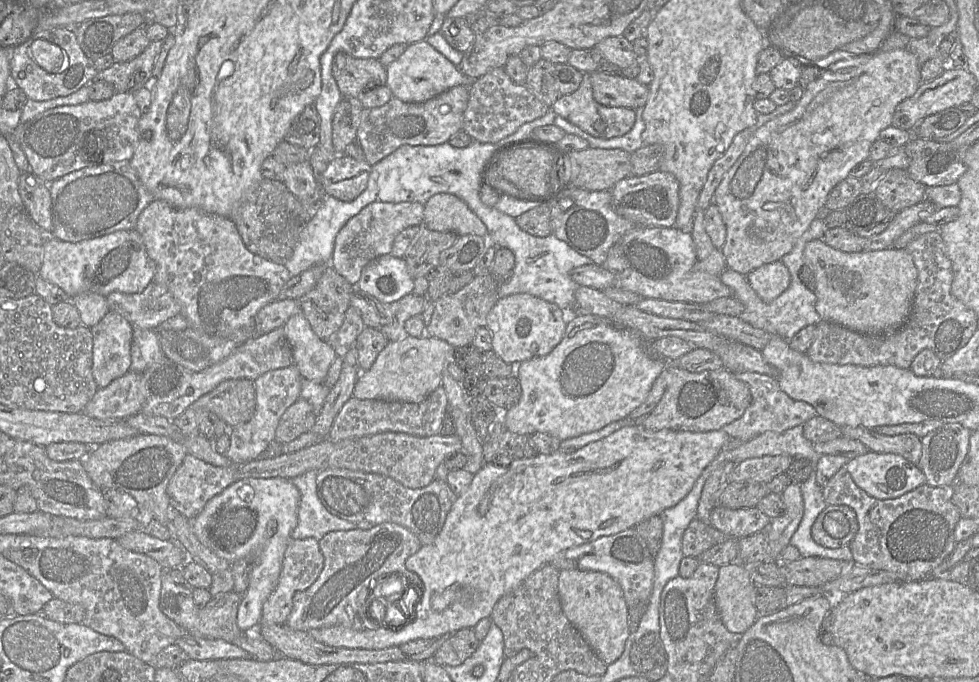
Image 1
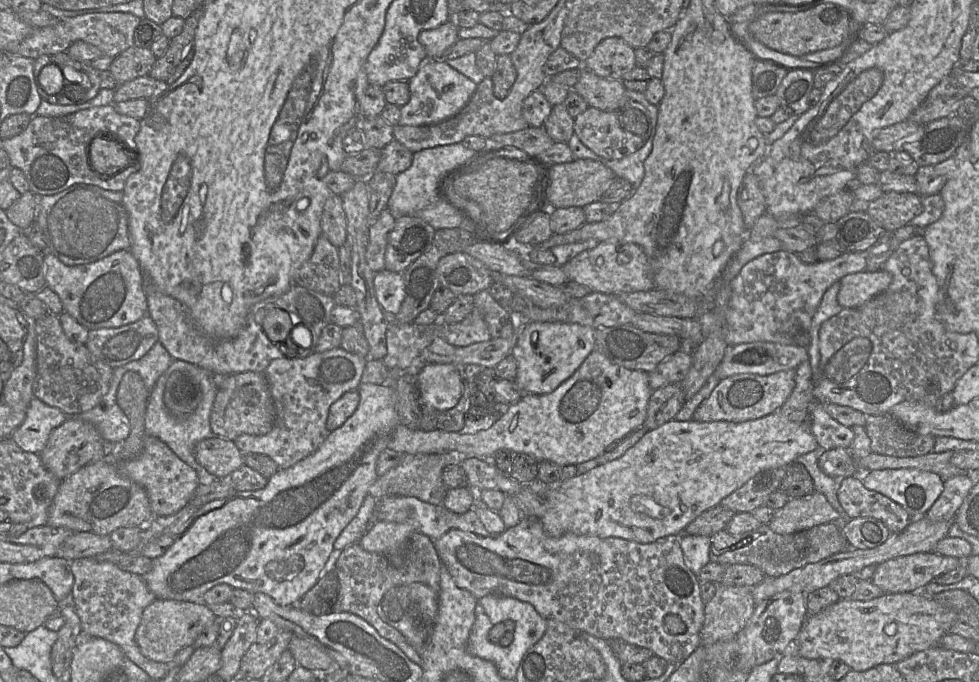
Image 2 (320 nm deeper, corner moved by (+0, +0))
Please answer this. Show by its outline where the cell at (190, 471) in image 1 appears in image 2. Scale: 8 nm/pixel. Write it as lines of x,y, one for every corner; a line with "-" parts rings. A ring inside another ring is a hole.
150,435
144,437
144,447
140,455
122,464
122,473
146,490
155,516
169,516
178,512
191,500
199,486
198,473
182,461
167,444

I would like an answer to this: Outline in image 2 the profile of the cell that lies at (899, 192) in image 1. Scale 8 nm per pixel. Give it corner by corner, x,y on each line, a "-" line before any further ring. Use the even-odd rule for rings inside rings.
884,192
867,209
870,217
886,232
894,232
923,211
922,196
910,192

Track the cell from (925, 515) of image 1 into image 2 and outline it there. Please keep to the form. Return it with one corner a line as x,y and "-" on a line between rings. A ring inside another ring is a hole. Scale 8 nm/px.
859,474
838,480
837,496
849,519
874,517
882,521
891,533
902,531
913,521
901,505
867,489

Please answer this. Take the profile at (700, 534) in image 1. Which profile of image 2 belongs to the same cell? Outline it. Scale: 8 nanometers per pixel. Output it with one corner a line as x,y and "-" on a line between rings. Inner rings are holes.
835,523
820,524
792,534
777,534
768,525
739,535
721,530
710,537
710,561
726,566
732,564
753,565
763,571
766,577
778,577
819,562
834,554
847,551
848,542
842,530

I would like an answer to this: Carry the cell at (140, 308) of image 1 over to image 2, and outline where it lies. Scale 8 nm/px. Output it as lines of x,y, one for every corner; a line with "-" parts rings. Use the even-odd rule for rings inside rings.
147,314
125,326
89,330
86,346
95,358
116,369
143,357
158,340
157,325

